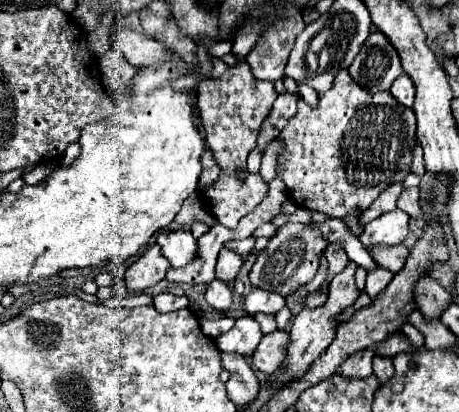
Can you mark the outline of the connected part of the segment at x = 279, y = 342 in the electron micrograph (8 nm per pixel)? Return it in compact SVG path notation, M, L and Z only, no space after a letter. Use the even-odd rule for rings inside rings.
M272 331L272 333L264 335L260 345L252 353L252 367L256 371L264 371L268 375L278 371L278 367L280 367L280 363L284 359L286 341L288 341L286 331Z

